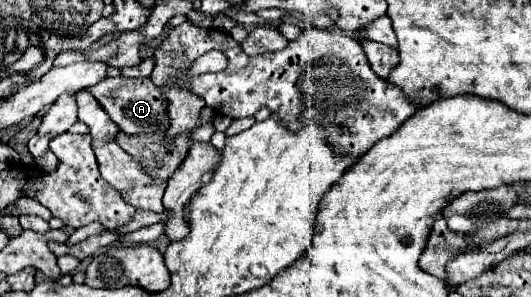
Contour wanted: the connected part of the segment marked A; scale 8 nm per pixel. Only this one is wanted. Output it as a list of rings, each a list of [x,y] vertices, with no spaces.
[[[108,77],[100,81],[98,85],[90,87],[90,93],[96,95],[98,103],[106,109],[110,119],[118,123],[120,131],[126,135],[136,133],[154,133],[160,129],[166,129],[170,125],[168,113],[166,113],[166,101],[160,97],[158,87],[150,79],[130,79],[130,77]]]

